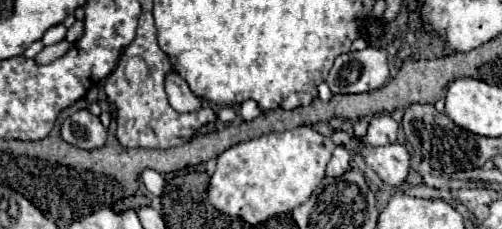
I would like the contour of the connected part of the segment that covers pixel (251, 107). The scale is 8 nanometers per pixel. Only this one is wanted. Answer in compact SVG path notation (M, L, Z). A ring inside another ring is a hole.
M246 100L246 102L242 104L242 108L240 108L240 116L242 116L244 120L254 120L254 118L258 118L260 114L262 114L262 110L260 110L260 106L258 106L256 100Z

